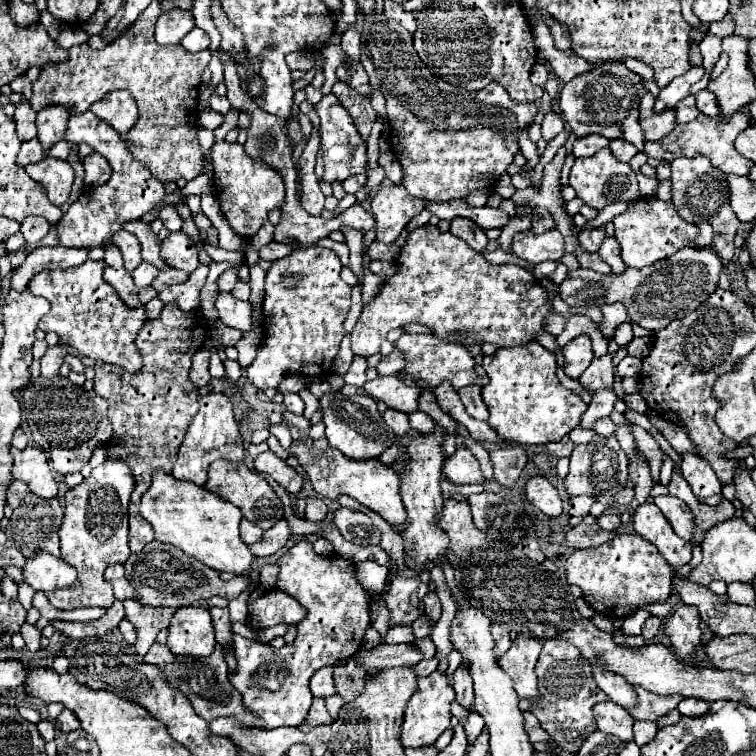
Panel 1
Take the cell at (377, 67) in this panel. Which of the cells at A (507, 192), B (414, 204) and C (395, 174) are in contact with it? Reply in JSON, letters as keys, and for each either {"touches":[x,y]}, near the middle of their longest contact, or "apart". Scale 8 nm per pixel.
{"A":{"touches":[498,179]},"B":{"touches":[411,194]},"C":{"touches":[399,164]}}

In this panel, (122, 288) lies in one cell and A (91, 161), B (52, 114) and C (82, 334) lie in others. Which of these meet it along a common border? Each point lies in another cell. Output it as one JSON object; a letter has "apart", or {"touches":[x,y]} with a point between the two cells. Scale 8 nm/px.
{"A":{"touches":[109,166]},"B":{"touches":[66,127]},"C":{"touches":[115,289]}}

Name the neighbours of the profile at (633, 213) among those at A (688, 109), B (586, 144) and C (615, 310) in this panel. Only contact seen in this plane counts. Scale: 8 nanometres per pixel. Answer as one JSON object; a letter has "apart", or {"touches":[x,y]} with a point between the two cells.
{"A":"apart","B":"apart","C":"apart"}

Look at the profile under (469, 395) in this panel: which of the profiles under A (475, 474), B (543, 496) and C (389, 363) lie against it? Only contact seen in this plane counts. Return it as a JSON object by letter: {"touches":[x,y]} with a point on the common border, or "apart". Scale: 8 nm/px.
{"A":"apart","B":"apart","C":"apart"}

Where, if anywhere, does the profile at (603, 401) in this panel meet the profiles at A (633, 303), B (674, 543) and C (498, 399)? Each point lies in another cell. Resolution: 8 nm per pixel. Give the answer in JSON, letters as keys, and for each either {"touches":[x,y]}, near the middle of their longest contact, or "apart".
{"A":"apart","B":"apart","C":{"touches":[582,414]}}

